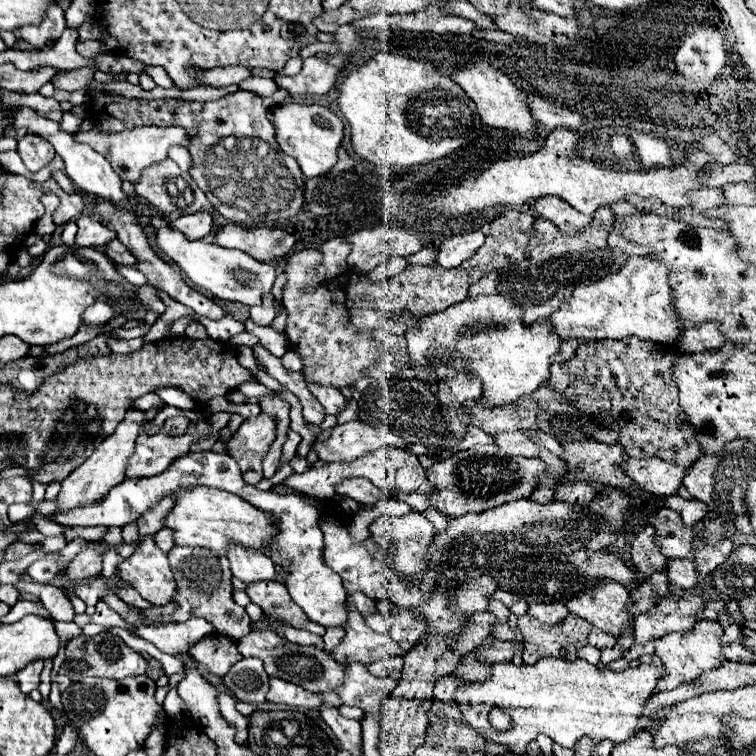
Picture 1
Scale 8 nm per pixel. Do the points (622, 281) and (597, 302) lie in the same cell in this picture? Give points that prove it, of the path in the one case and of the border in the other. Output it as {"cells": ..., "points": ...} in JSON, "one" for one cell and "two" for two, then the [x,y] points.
{"cells":"one","points":[[608,290]]}

